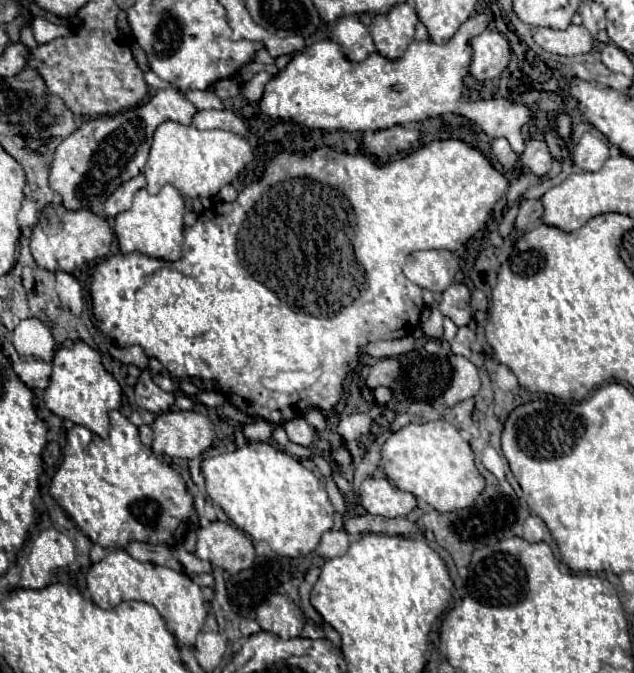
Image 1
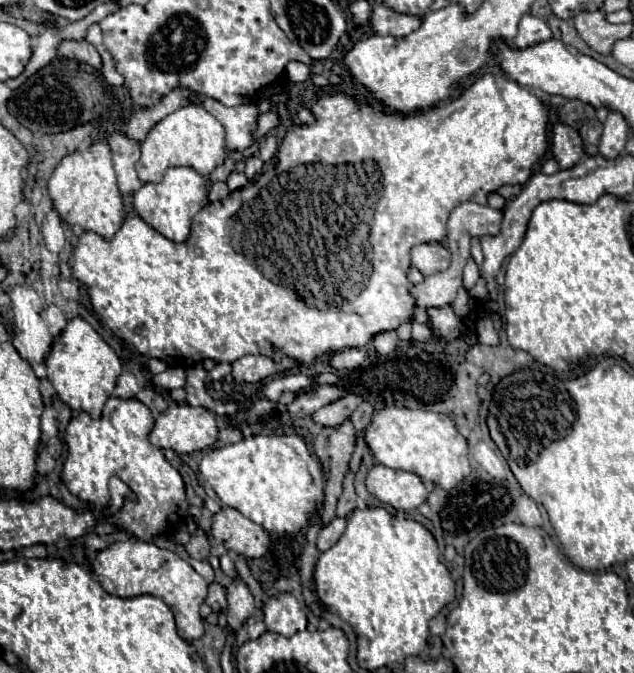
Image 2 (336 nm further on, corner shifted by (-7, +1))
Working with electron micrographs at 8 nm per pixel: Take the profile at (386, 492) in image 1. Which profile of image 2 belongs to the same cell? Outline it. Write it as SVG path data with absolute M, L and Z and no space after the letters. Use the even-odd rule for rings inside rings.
M375 465L369 471L367 491L397 511L411 511L427 499L427 489L415 473L395 471L385 465Z

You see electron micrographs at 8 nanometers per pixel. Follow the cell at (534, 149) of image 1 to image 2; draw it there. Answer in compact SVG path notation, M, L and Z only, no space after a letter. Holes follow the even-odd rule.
M555 125L553 137L551 137L551 151L555 161L561 169L571 169L575 163L579 163L583 149L581 149L581 137L575 129L567 125Z

